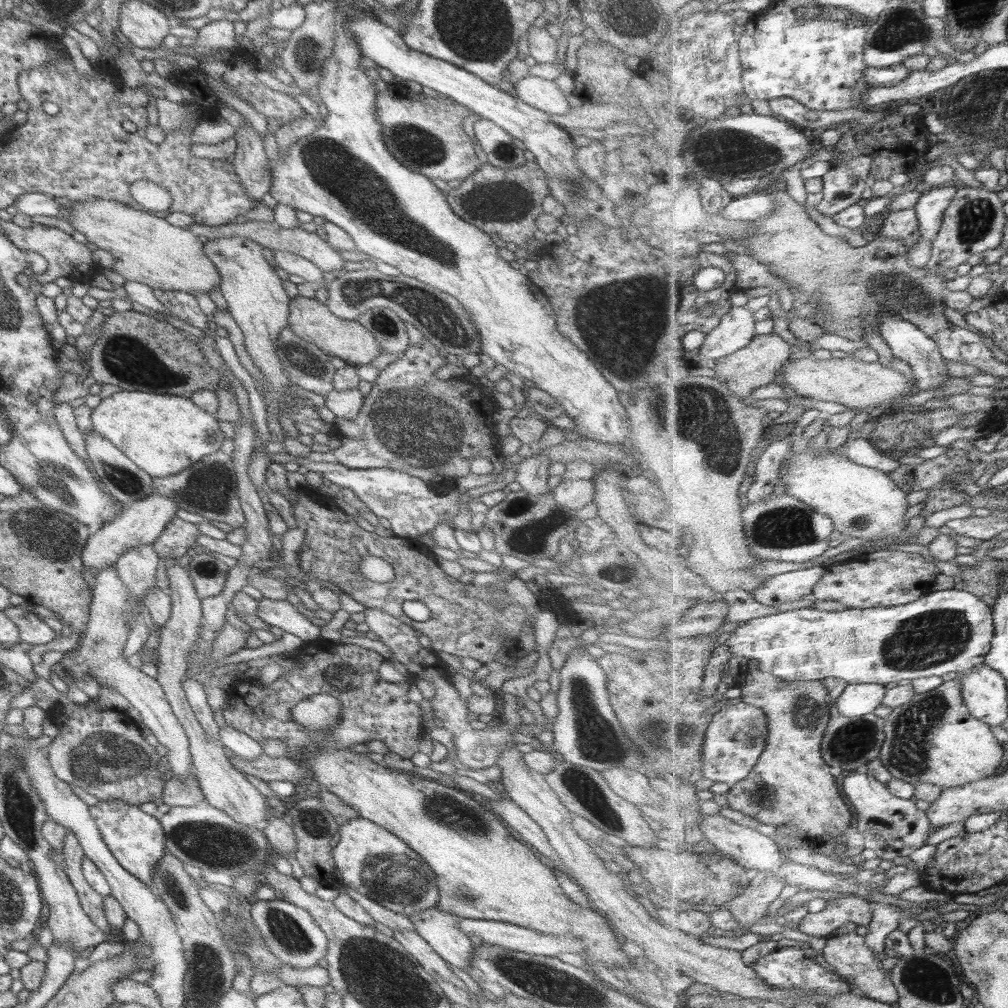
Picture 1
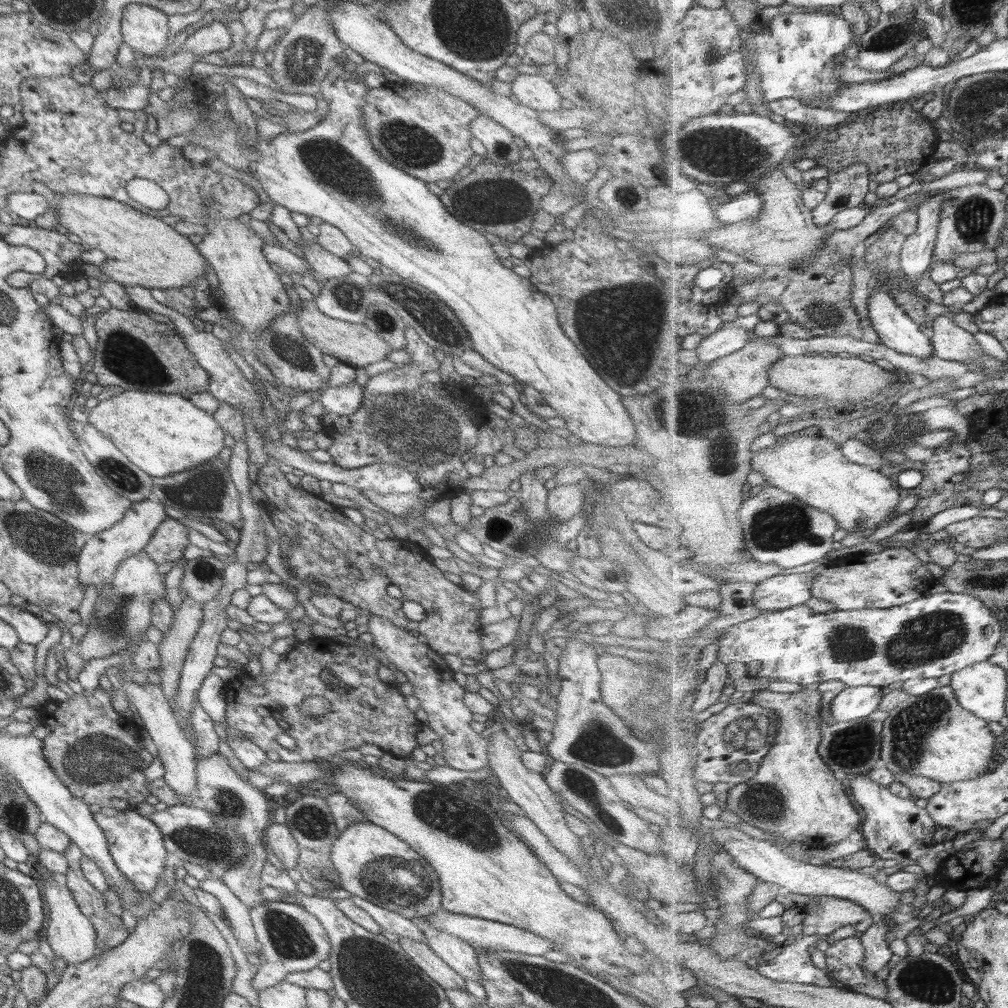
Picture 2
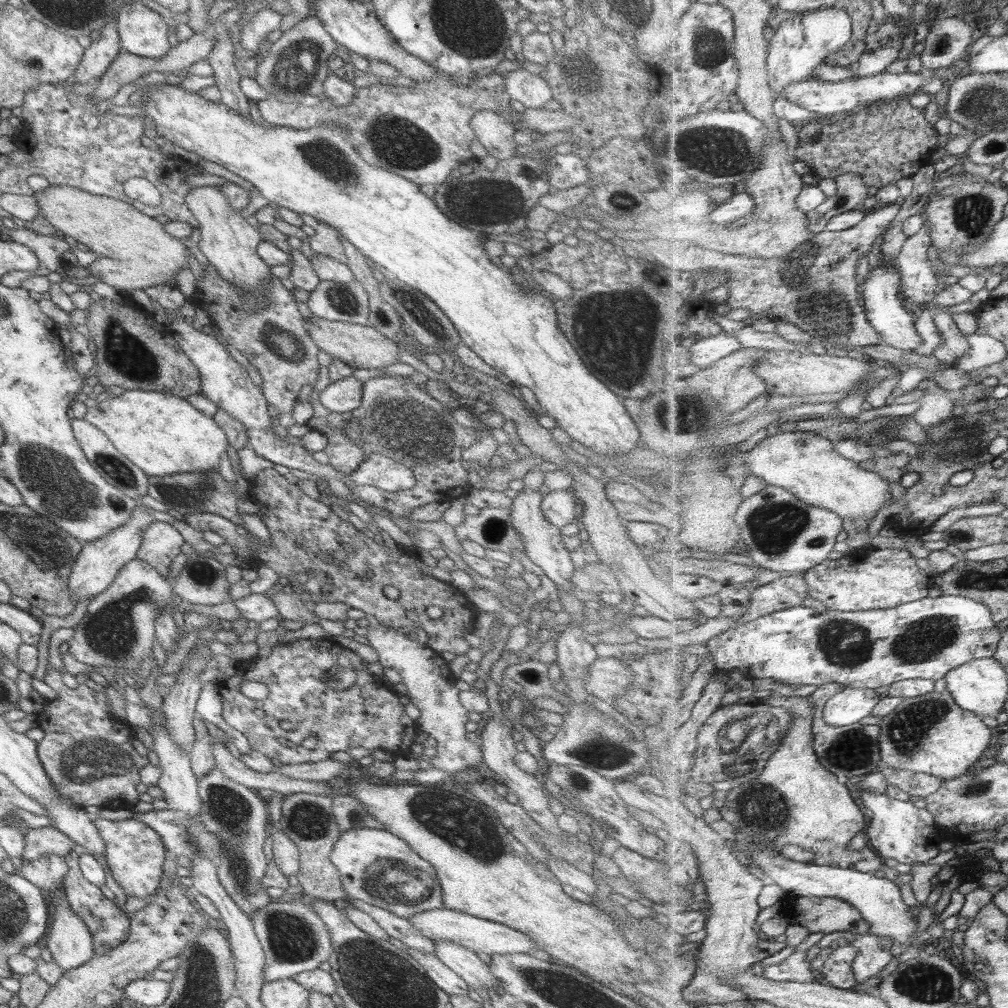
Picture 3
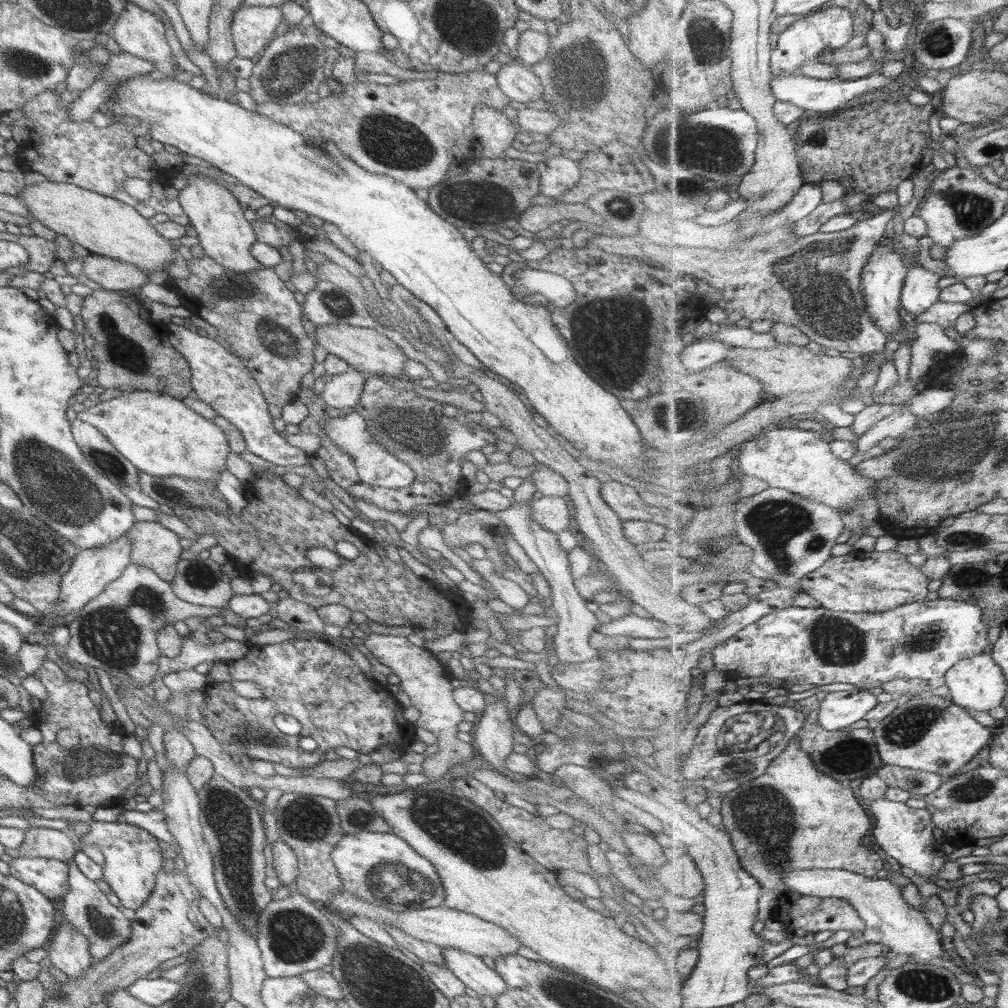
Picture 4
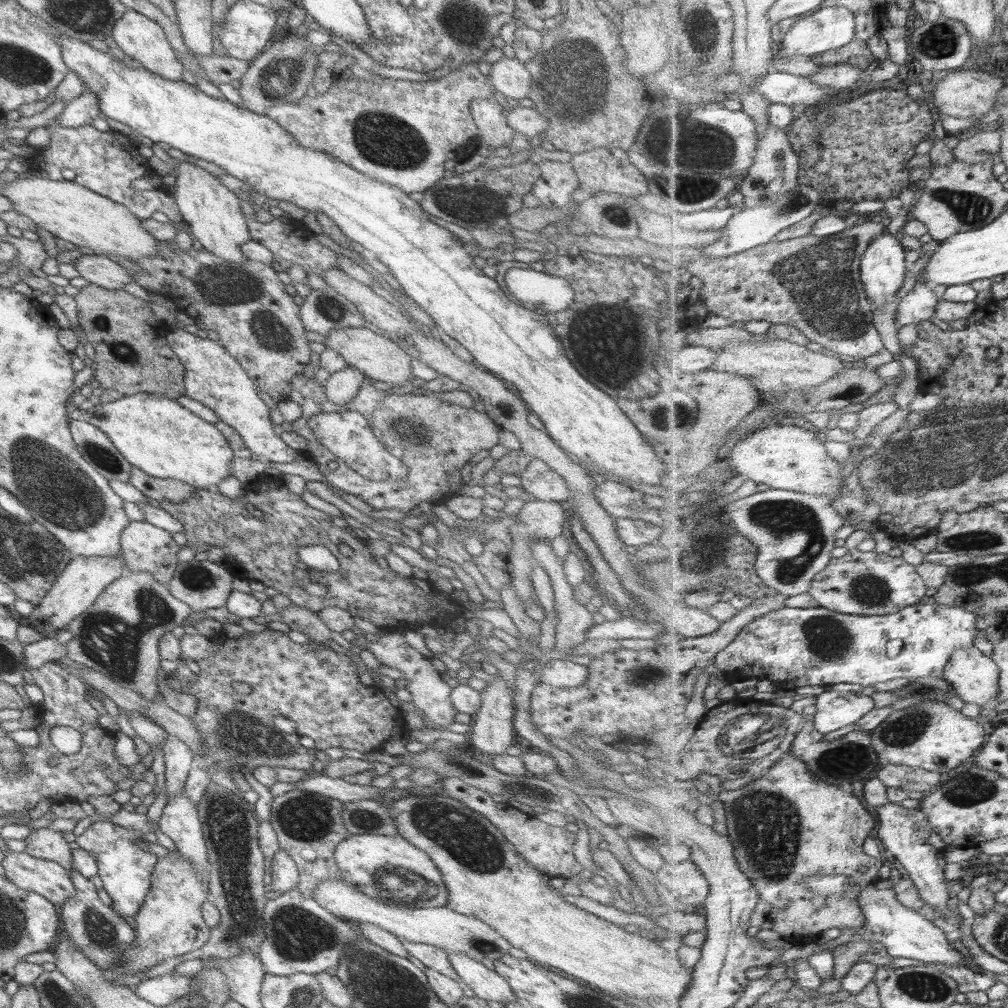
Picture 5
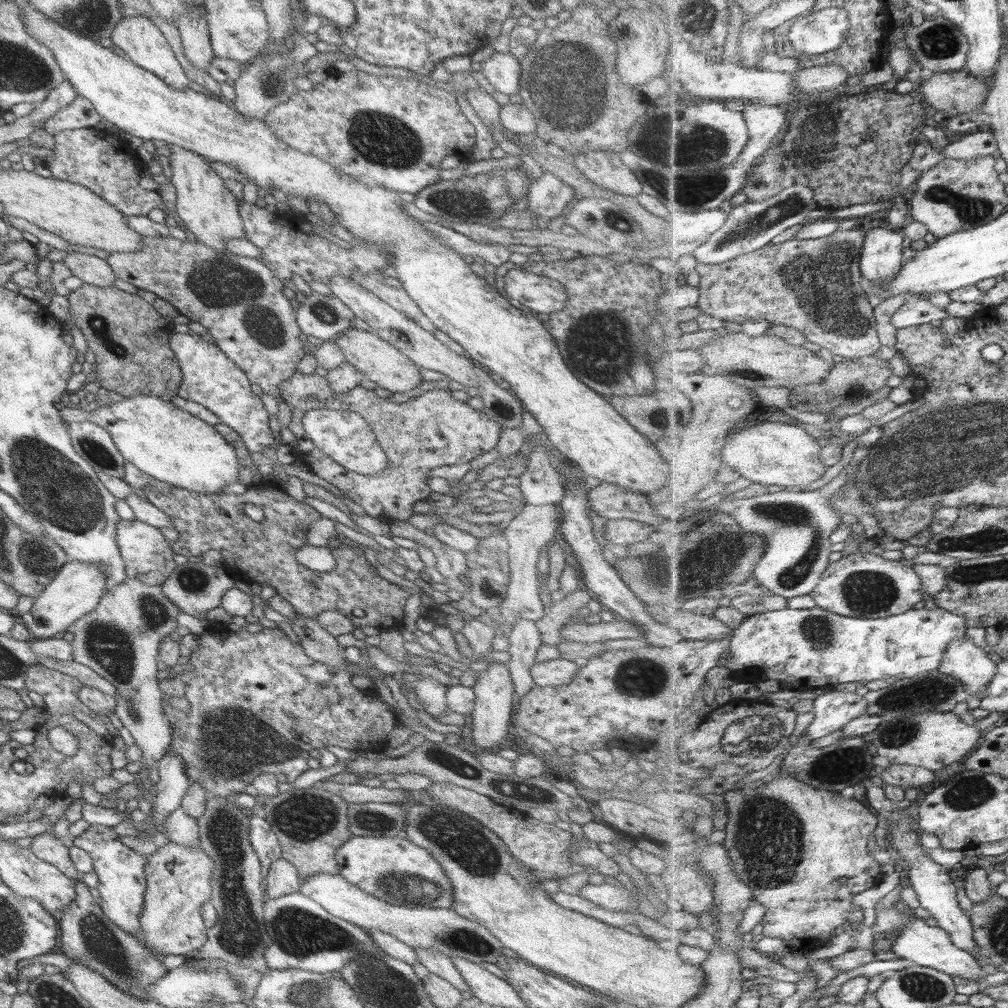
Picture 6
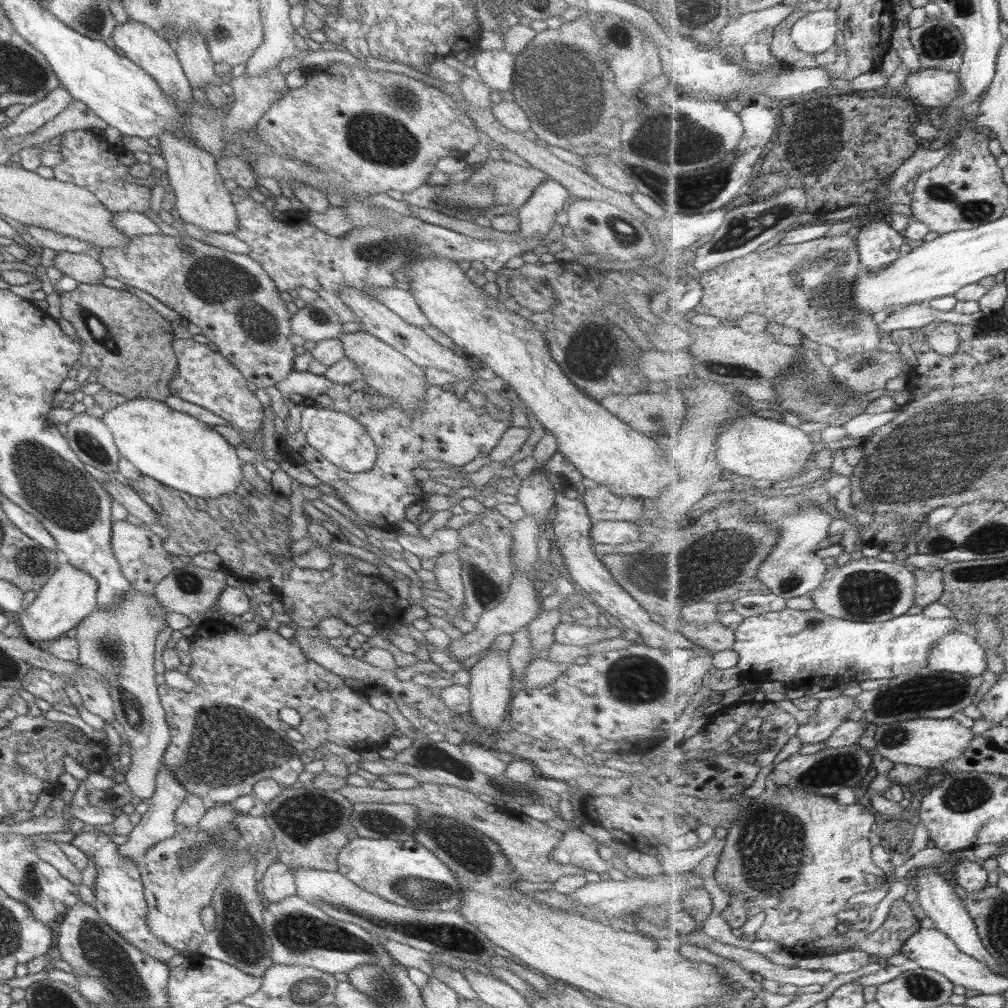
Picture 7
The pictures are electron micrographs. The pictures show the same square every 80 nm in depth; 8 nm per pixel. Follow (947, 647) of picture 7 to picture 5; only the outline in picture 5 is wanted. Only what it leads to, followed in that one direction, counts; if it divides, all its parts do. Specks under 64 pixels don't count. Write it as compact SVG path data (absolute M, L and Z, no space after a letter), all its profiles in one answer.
M972 646L957 651L949 661L944 672L944 679L952 683L956 696L967 704L976 704L979 707L992 707L1000 693L1000 666L991 656L985 656L979 648Z

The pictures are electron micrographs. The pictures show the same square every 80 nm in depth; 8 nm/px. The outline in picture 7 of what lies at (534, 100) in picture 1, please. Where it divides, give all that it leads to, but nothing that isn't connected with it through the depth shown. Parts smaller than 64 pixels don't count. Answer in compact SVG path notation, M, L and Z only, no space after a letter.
M479 50L477 56L473 56L473 68L479 74L482 83L488 86L491 91L507 92L512 91L512 74L514 69L514 56L503 50Z

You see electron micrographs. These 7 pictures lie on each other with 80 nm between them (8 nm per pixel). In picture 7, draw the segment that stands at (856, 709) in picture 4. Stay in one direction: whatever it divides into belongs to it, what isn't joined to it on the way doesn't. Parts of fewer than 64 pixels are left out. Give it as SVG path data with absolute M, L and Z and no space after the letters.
M847 695L822 699L817 706L818 716L798 728L797 737L801 743L826 742L838 728L847 721L847 714L859 707L857 701Z

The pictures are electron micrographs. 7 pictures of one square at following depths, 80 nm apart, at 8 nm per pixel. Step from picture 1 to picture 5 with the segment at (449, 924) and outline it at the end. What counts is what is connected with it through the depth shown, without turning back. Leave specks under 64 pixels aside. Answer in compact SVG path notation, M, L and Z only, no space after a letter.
M449 954L447 959L457 974L459 983L469 988L476 998L485 1002L495 1001L503 1006L513 1002L510 986L494 971L487 970L483 964L463 954Z

